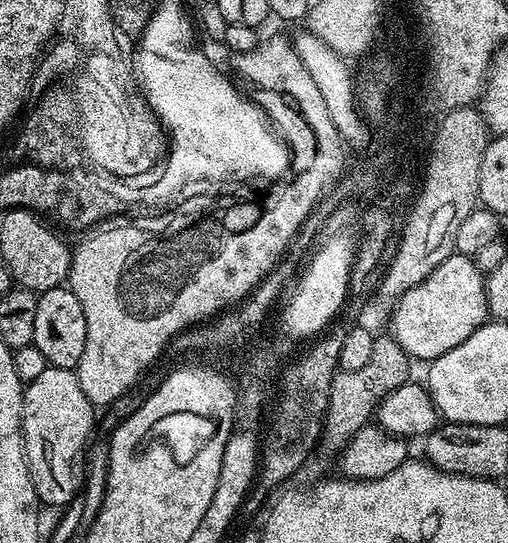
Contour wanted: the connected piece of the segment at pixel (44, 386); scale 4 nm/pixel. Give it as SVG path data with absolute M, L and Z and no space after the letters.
M49 366L38 374L38 378L27 381L24 390L24 417L20 429L24 432L24 457L28 459L28 470L32 474L36 498L41 505L57 510L63 509L78 496L82 488L82 468L76 465L76 459L85 455L89 447L88 435L92 432L92 412L94 406L82 392L75 371L71 368Z

